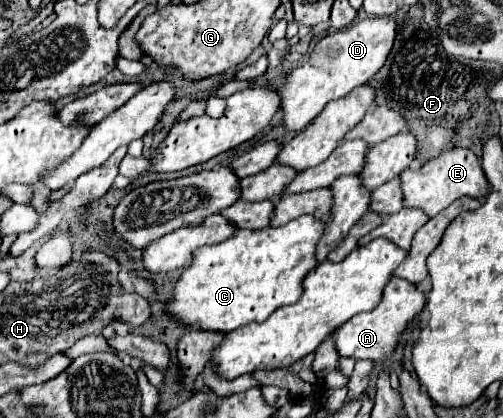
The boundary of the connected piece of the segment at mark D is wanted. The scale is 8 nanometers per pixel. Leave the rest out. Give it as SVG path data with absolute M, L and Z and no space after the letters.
M373 17L357 21L351 27L317 41L309 59L295 67L277 87L281 97L283 127L287 131L301 131L323 111L329 101L341 99L355 87L365 85L365 81L369 81L369 77L373 77L373 73L377 73L377 69L385 63L385 57L393 47L395 29L397 21L393 17Z

